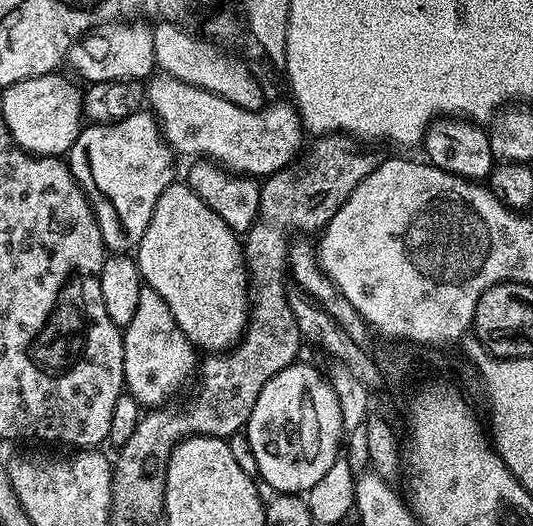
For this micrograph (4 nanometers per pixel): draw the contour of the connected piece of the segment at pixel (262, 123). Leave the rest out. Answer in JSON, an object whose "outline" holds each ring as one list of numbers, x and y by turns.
{"outline":[[163,72,151,76,145,90,149,112,157,117,158,125,162,129,162,138,169,143,175,154,182,156,183,153,184,156,190,157,189,159,217,161,222,168,228,169,232,173,255,179,265,179,274,173,283,172,289,166,286,164,297,155,298,148,302,145,302,133,304,134,302,116,299,115,293,104,267,104,257,111,236,107,236,103,232,103,212,91,192,87,192,83,184,83]]}

